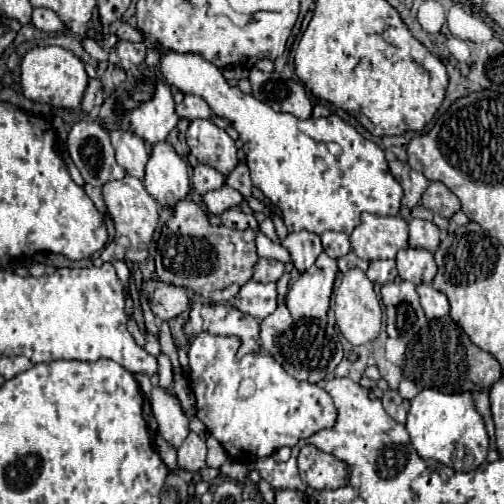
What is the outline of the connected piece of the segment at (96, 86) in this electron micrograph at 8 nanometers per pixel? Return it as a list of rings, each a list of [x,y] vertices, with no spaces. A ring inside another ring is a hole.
[[[98,78],[90,80],[88,82],[88,88],[86,88],[86,94],[84,94],[84,100],[82,100],[82,110],[86,114],[90,114],[96,106],[100,106],[104,102],[104,92],[102,92],[102,82]]]

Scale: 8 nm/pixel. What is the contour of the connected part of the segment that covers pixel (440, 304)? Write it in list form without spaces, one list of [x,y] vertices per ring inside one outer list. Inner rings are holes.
[[[420,284],[416,290],[420,294],[420,304],[422,304],[428,320],[444,318],[448,314],[448,310],[450,310],[448,298],[442,292],[434,290],[430,284]]]

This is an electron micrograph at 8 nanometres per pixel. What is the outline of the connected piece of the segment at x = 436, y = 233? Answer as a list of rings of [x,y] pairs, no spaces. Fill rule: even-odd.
[[[410,220],[410,246],[434,252],[440,244],[440,230],[426,220]]]

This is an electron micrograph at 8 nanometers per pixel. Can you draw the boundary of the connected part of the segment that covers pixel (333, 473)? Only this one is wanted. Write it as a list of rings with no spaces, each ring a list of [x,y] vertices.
[[[304,446],[298,454],[300,478],[314,490],[336,490],[348,484],[352,468],[332,454]]]

